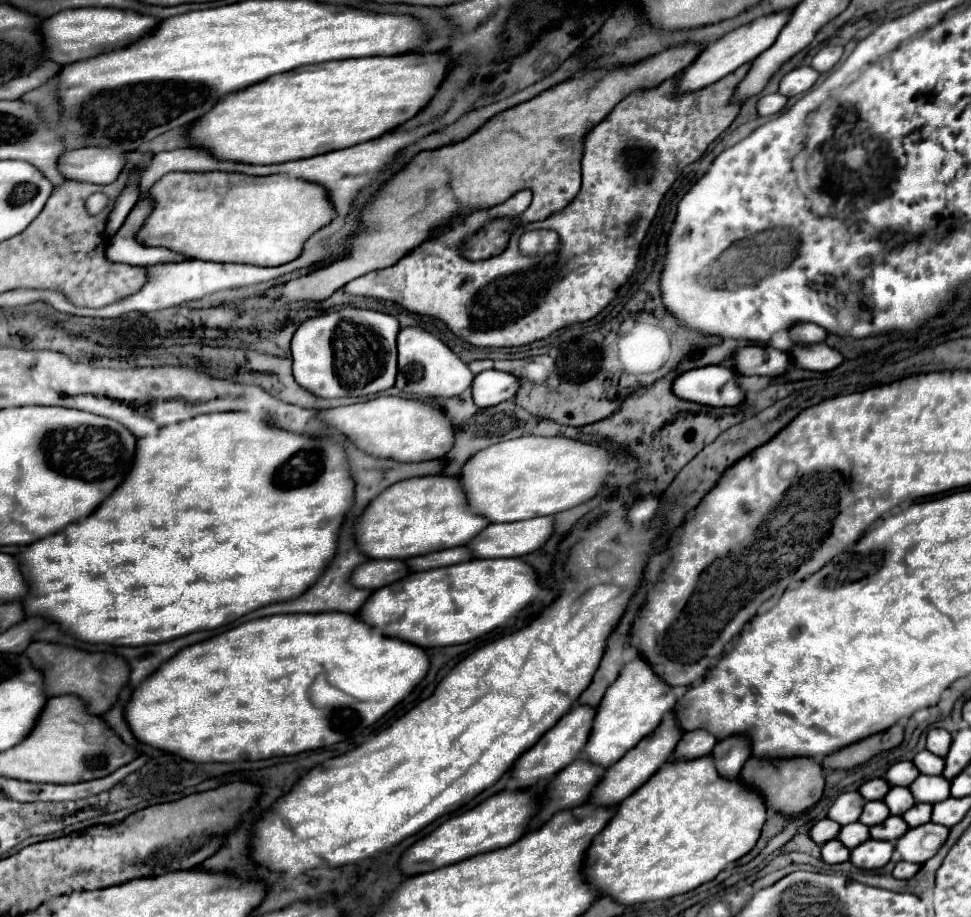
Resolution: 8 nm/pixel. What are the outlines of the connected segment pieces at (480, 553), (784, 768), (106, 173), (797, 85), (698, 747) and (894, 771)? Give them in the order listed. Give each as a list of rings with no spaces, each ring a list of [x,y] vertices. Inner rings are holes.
[[[552,517],[526,519],[520,523],[492,523],[464,547],[474,559],[522,557],[544,545],[552,533]]]
[[[750,757],[748,763],[742,767],[740,779],[754,787],[758,793],[764,795],[766,803],[774,811],[782,811],[786,815],[800,813],[822,797],[826,779],[824,779],[824,769],[820,761],[808,759],[808,757],[790,757],[790,759],[760,759],[760,757]]]
[[[116,147],[108,149],[74,149],[66,151],[60,157],[60,173],[66,181],[86,181],[106,185],[112,183],[120,169],[124,167],[124,151],[116,151]]]
[[[798,67],[794,71],[790,71],[788,75],[782,77],[780,81],[780,95],[784,97],[796,97],[806,93],[808,89],[812,89],[812,85],[816,83],[816,79],[820,77],[818,71],[814,71],[812,67]]]
[[[694,729],[694,731],[688,731],[682,735],[674,755],[676,759],[692,759],[692,757],[702,757],[706,755],[708,751],[712,751],[712,747],[718,743],[718,739],[706,731],[706,729]]]
[[[900,761],[900,763],[894,763],[884,779],[890,783],[890,785],[902,785],[902,787],[908,787],[916,777],[920,775],[920,771],[916,771],[914,763],[912,761]]]

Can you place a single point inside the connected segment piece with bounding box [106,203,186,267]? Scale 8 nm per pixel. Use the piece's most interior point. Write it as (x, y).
(123, 249)

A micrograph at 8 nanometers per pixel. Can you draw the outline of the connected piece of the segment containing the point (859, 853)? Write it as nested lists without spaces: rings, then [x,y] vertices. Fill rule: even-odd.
[[[868,839],[850,851],[850,863],[860,869],[880,869],[890,861],[892,851],[894,843]]]

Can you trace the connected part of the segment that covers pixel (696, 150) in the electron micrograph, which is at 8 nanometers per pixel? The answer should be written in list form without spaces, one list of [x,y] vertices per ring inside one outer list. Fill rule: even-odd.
[[[750,63],[740,67],[740,71],[734,71],[732,75],[728,75],[728,79],[720,79],[720,83],[714,83],[712,87],[706,87],[704,91],[696,91],[696,95],[684,95],[684,99],[672,99],[672,79],[670,81],[664,81],[660,87],[652,89],[652,91],[636,91],[636,95],[628,95],[628,99],[624,99],[620,105],[616,105],[612,109],[612,115],[608,115],[600,125],[596,125],[594,129],[590,129],[584,137],[584,159],[582,159],[582,191],[576,195],[576,199],[572,201],[572,205],[568,205],[564,211],[560,211],[558,215],[552,215],[544,221],[534,221],[534,223],[520,223],[514,227],[514,231],[510,233],[510,241],[508,241],[508,247],[506,251],[502,251],[500,255],[492,257],[492,259],[484,259],[484,261],[468,261],[466,257],[462,257],[462,244],[465,237],[480,231],[480,227],[488,225],[490,221],[494,219],[516,219],[520,213],[524,213],[528,207],[530,207],[530,201],[532,201],[532,193],[516,193],[512,195],[508,201],[496,205],[496,207],[490,207],[490,209],[484,209],[484,211],[476,211],[472,215],[468,215],[464,219],[464,223],[458,223],[454,221],[452,227],[440,231],[436,237],[424,241],[416,251],[412,251],[410,255],[406,255],[404,259],[400,259],[400,263],[396,263],[394,267],[388,267],[384,271],[374,271],[374,273],[368,273],[368,275],[362,275],[360,279],[356,281],[350,281],[346,287],[344,287],[344,293],[348,295],[356,295],[356,297],[374,297],[374,299],[384,299],[384,301],[394,301],[398,303],[402,309],[410,311],[410,313],[416,313],[416,315],[428,315],[428,317],[436,317],[440,321],[446,323],[446,327],[462,341],[474,345],[474,347],[520,347],[520,345],[528,345],[528,343],[534,343],[538,339],[546,339],[550,337],[552,333],[564,329],[564,327],[570,327],[574,323],[584,323],[584,321],[590,321],[594,319],[604,307],[610,305],[610,301],[616,297],[616,291],[626,285],[630,281],[630,277],[634,275],[636,267],[638,267],[638,257],[640,257],[640,245],[648,233],[648,227],[650,223],[654,221],[656,217],[656,211],[658,211],[658,205],[660,201],[664,199],[664,195],[668,193],[668,189],[674,185],[674,181],[680,177],[680,173],[684,171],[686,165],[698,161],[702,157],[702,153],[708,149],[708,145],[724,131],[728,129],[728,125],[734,121],[734,117],[738,115],[740,111],[740,105],[732,103],[732,95],[734,95],[734,89],[738,87],[738,83],[744,79],[744,75],[748,73],[750,69]],[[528,229],[552,229],[560,235],[562,239],[562,245],[560,245],[560,251],[552,253],[552,255],[546,255],[546,257],[524,257],[520,255],[520,249],[518,249],[518,239],[524,231]]]

